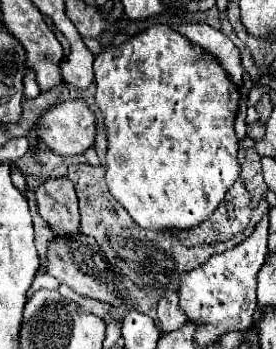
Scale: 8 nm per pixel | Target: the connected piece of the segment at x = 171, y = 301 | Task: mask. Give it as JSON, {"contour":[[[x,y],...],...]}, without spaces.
{"contour":[[[169,291],[167,295],[161,297],[161,301],[157,303],[157,317],[159,317],[161,329],[165,333],[175,331],[187,323],[187,315],[183,315],[183,311],[179,307],[179,293],[177,291]]]}

